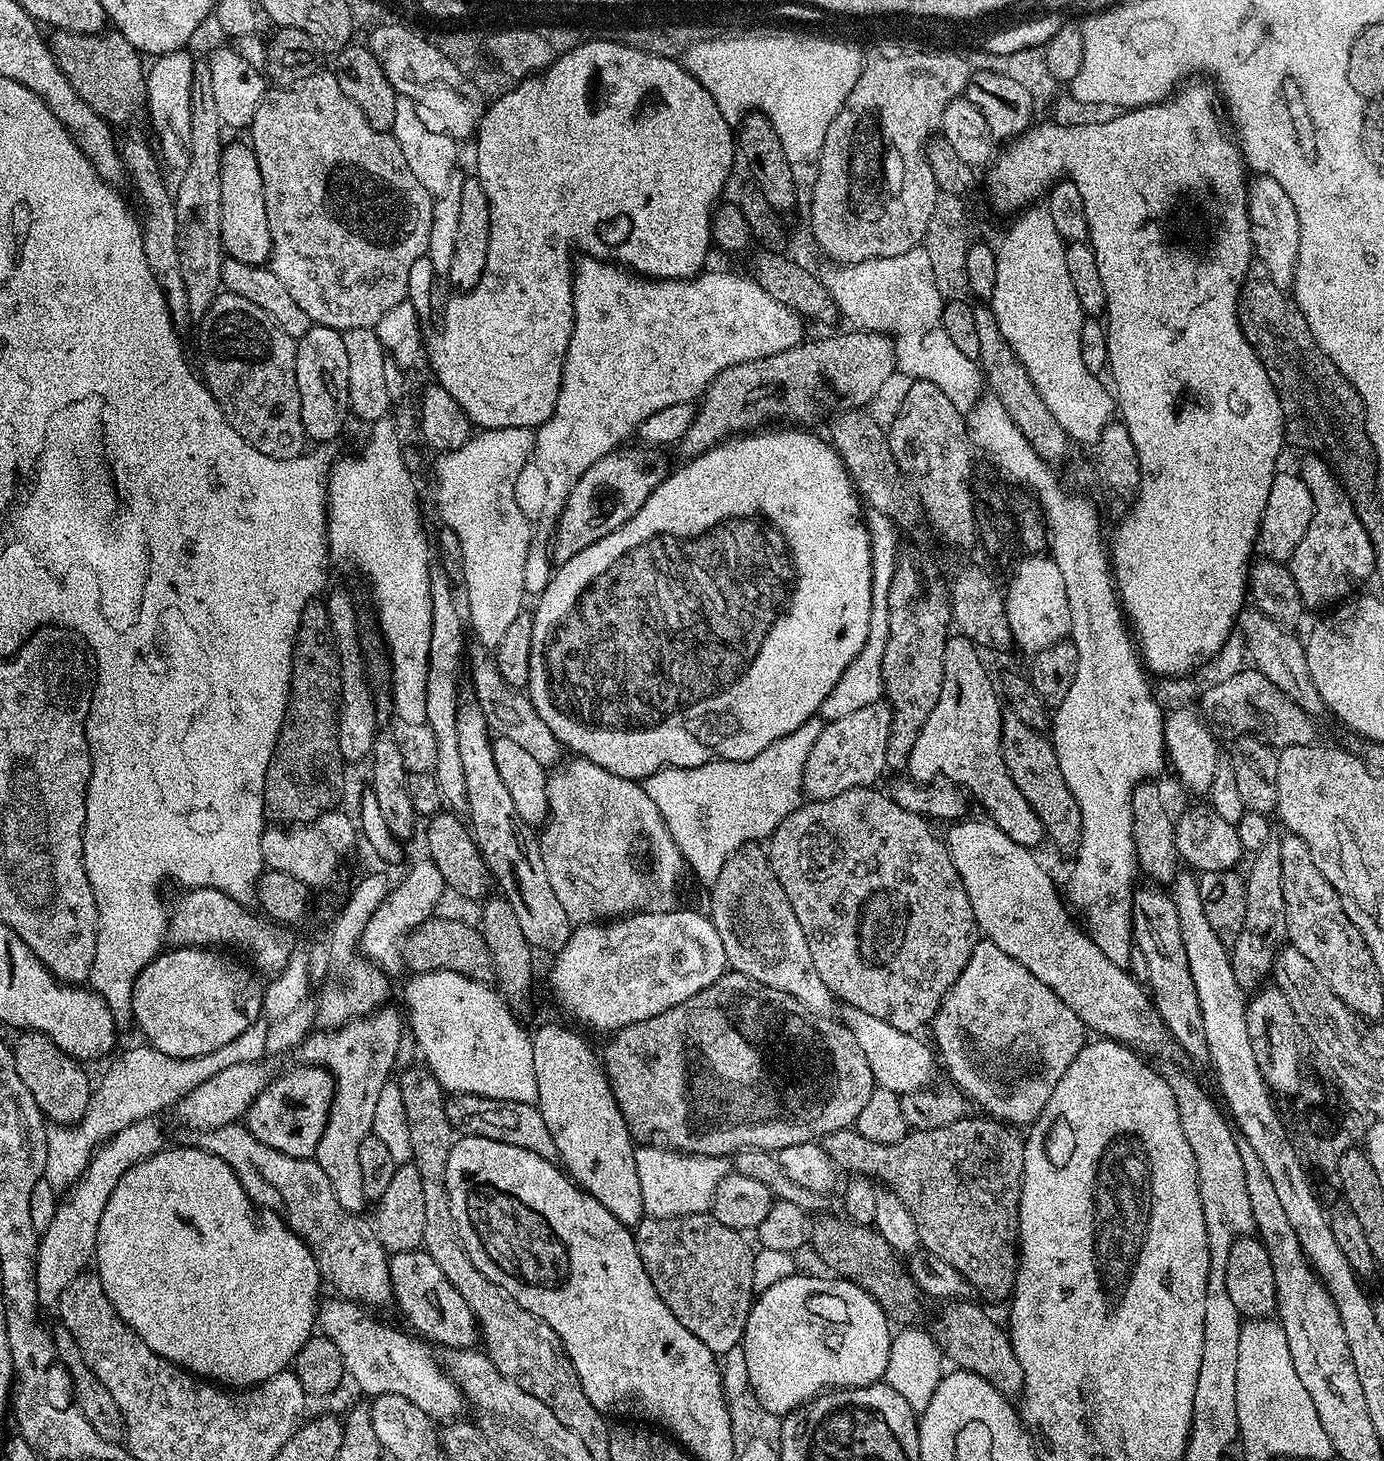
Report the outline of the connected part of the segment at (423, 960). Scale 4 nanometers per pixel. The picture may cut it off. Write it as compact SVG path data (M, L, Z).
M434 916L413 929L402 944L403 965L411 972L454 970L472 980L489 981L493 977L492 956L479 929L452 918Z

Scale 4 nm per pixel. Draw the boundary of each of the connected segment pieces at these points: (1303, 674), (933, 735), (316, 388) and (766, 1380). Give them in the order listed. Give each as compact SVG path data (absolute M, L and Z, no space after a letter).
M1254 606L1241 609L1237 616L1237 627L1246 635L1253 667L1264 677L1269 678L1274 686L1278 686L1278 690L1282 690L1286 698L1298 702L1298 706L1302 706L1302 710L1306 710L1309 716L1319 717L1319 712L1323 713L1325 707L1322 694L1318 694L1318 686L1314 686L1314 678L1310 678L1310 662L1306 658L1306 650L1301 637L1299 640L1292 630L1272 620Z
M949 635L944 651L942 694L938 694L938 702L934 710L930 710L930 718L926 718L926 726L922 726L918 742L914 742L914 750L910 750L906 772L916 782L932 782L935 776L945 776L948 779L945 781L963 786L970 796L972 791L973 798L989 812L985 813L992 823L1014 838L1014 842L1035 849L1046 833L1038 814L1034 814L1026 798L1022 798L1004 765L1000 753L1002 700L997 685L980 661L980 652L981 649L964 636Z
M321 324L308 327L296 345L296 377L305 437L309 441L334 439L343 430L344 419L350 416L347 394L349 359L341 332Z
M795 1274L788 1276L785 1280L775 1282L769 1289L759 1293L753 1299L742 1339L742 1345L746 1354L747 1373L749 1374L748 1387L757 1402L760 1403L761 1409L777 1418L787 1416L788 1413L793 1412L795 1408L799 1408L801 1404L811 1400L812 1397L819 1396L829 1386L833 1389L861 1388L867 1384L875 1384L885 1379L885 1372L887 1370L887 1363L890 1360L891 1344L894 1337L893 1330L888 1329L890 1327L890 1321L887 1314L881 1310L878 1302L870 1293L862 1291L851 1280L831 1279L827 1280L824 1276L802 1276L802 1274Z

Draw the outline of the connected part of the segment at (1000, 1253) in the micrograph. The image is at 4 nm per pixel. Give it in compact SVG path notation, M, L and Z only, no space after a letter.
M972 1114L963 1120L950 1122L950 1126L909 1131L908 1135L898 1142L890 1142L889 1144L870 1142L870 1138L862 1138L862 1134L858 1134L855 1127L843 1128L834 1134L825 1136L822 1147L841 1173L852 1172L848 1174L855 1174L860 1178L875 1178L883 1187L888 1188L893 1195L900 1198L902 1204L909 1210L911 1217L914 1218L923 1251L933 1252L938 1258L942 1258L942 1262L950 1262L950 1266L954 1266L954 1270L958 1270L958 1274L962 1274L966 1278L966 1282L970 1282L970 1286L978 1293L978 1296L980 1292L981 1298L979 1297L979 1299L981 1301L1007 1301L1012 1295L1012 1288L1016 1285L1016 1270L1020 1267L1020 1253L1018 1251L1020 1246L1020 1183L1024 1181L1024 1142L1025 1137L1019 1127L1006 1124L1003 1120L991 1119L984 1114Z

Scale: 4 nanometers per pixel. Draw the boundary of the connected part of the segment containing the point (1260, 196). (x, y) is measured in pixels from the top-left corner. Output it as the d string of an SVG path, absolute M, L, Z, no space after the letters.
M1266 174L1255 177L1248 185L1248 217L1252 227L1252 251L1255 259L1264 263L1267 279L1280 287L1281 290L1291 289L1294 270L1296 269L1296 259L1298 258L1298 238L1302 235L1302 230L1298 226L1298 212L1294 210L1294 202L1290 202L1290 197L1286 195L1286 190L1274 182Z

